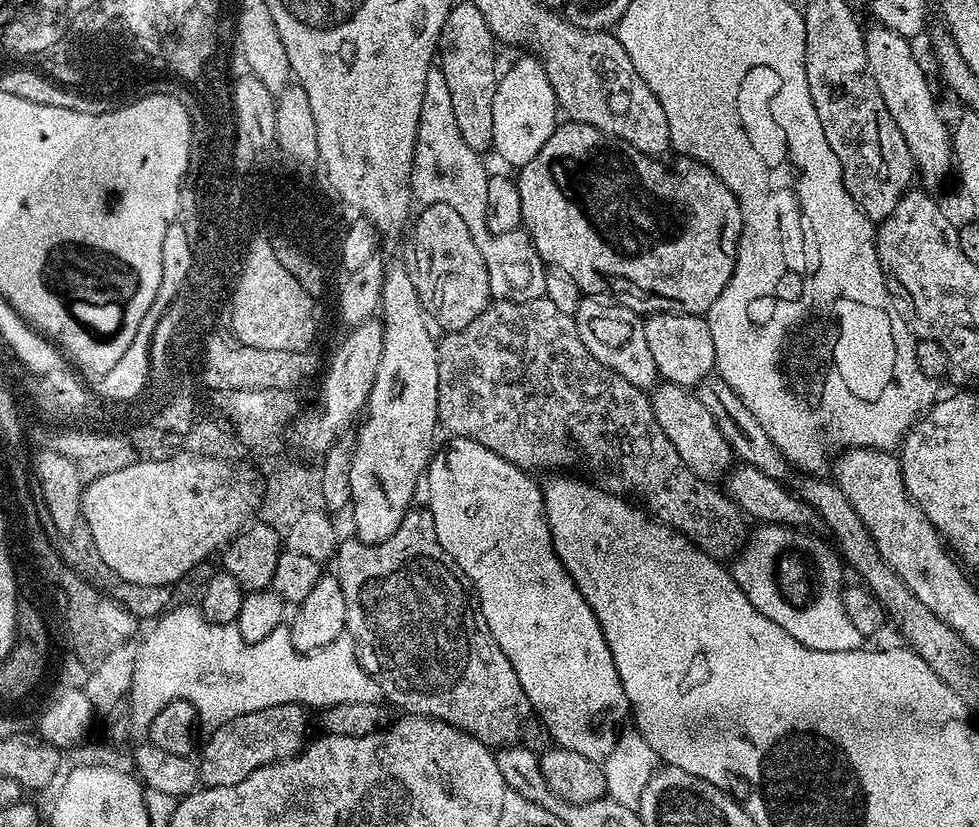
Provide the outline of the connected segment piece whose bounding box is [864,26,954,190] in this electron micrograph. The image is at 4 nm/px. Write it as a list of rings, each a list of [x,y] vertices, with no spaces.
[[[872,26],[864,34],[866,62],[870,62],[874,82],[878,82],[878,94],[882,94],[882,102],[886,102],[890,118],[894,118],[894,126],[898,126],[898,130],[902,130],[902,138],[906,138],[918,180],[925,184],[921,185],[925,189],[936,190],[932,188],[938,187],[954,172],[952,134],[949,123],[944,122],[944,116],[936,105],[936,96],[928,85],[928,76],[912,44],[909,37],[900,36],[889,28]]]

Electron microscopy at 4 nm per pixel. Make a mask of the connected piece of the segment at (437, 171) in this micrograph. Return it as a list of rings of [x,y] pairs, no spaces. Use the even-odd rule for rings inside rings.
[[[438,66],[428,69],[415,136],[415,158],[412,160],[409,187],[417,203],[451,206],[465,223],[474,244],[481,251],[490,274],[490,288],[495,299],[534,301],[546,295],[547,267],[525,229],[494,233],[486,226],[489,171],[460,133],[455,119],[450,91]]]

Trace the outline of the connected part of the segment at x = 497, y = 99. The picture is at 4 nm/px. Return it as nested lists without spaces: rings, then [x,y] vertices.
[[[520,64],[520,68],[509,67],[505,72],[494,94],[491,147],[524,148],[523,159],[529,160],[534,158],[534,154],[538,154],[538,150],[542,150],[542,146],[558,126],[556,95],[546,79],[543,64],[536,68],[536,72],[532,72],[532,68],[524,68],[524,64]]]

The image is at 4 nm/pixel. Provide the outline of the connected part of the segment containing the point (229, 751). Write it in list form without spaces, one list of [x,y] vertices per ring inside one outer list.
[[[302,704],[266,706],[266,710],[254,710],[250,714],[230,718],[230,722],[211,729],[204,749],[203,744],[199,749],[199,783],[205,788],[234,786],[234,782],[250,778],[250,774],[262,766],[296,755],[309,739],[307,715],[309,713]]]

